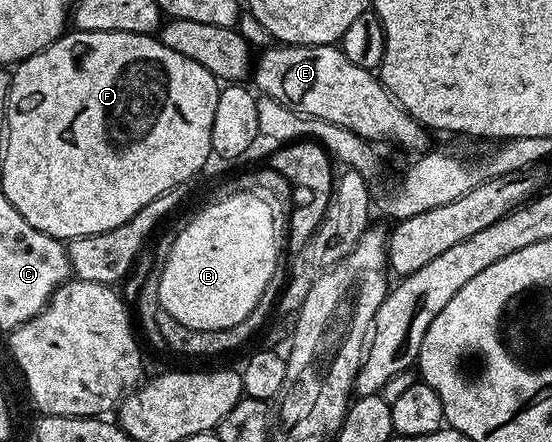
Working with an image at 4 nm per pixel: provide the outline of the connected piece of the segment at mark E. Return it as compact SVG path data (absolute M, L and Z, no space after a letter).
M302 44L299 46L273 46L265 48L259 53L258 59L254 64L254 80L256 76L256 84L254 88L257 93L273 96L278 102L282 102L288 108L292 108L296 112L302 112L306 116L314 118L322 118L326 122L334 122L334 126L346 126L346 130L354 130L354 134L358 134L363 140L369 142L377 142L376 140L389 140L392 144L397 144L400 148L420 148L416 150L424 150L429 147L426 135L426 129L423 124L420 124L412 115L402 107L396 99L391 96L384 83L380 81L379 75L375 71L363 68L362 66L354 66L350 62L350 58L346 58L346 54L340 51L339 47L331 44Z

